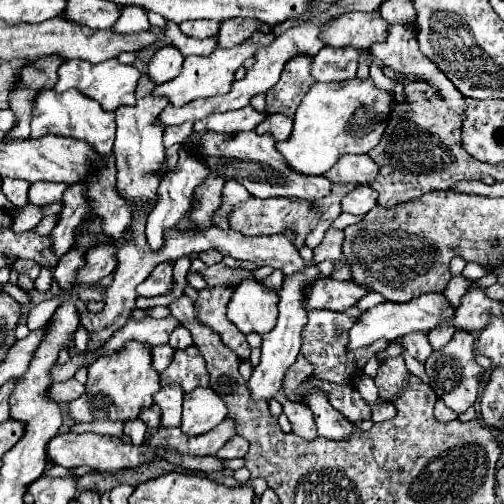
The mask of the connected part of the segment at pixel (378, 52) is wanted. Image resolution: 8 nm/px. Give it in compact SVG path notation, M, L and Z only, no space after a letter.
M394 25L386 37L386 41L376 43L370 47L370 53L380 59L386 67L404 73L404 75L414 75L414 77L422 77L430 87L436 89L436 93L440 93L440 99L448 105L448 109L456 115L462 115L466 111L466 97L462 97L456 87L444 77L444 73L440 73L440 69L436 69L436 65L432 65L418 49L418 41L416 41L416 33L412 33L412 29L404 29L404 25Z

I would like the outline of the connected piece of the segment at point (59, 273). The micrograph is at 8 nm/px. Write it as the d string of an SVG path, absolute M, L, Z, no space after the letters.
M70 249L56 265L54 269L54 277L56 281L64 287L64 289L70 289L72 283L74 283L74 271L78 267L82 267L82 261L84 261L84 251L86 249Z

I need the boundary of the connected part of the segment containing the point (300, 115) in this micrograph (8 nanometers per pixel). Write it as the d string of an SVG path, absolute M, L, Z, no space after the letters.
M344 81L344 83L314 83L312 89L302 99L300 107L294 115L294 129L286 141L278 141L276 149L282 153L286 165L302 175L324 175L328 169L336 165L336 161L346 153L368 153L380 141L380 133L384 133L386 117L390 109L390 95L374 87L368 81Z

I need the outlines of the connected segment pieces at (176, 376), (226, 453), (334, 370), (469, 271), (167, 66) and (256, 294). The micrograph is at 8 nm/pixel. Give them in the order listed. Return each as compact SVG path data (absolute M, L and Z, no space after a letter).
M192 345L186 349L176 349L172 363L160 373L160 385L180 385L186 393L196 387L208 387L208 371L204 357Z
M234 435L226 445L224 449L220 449L216 455L220 459L234 459L234 457L244 457L248 451L248 441L242 439L240 435Z
M324 309L308 311L308 323L304 327L302 355L314 365L314 375L318 375L320 379L352 385L354 377L358 373L362 373L362 367L366 365L366 361L388 345L388 341L376 341L376 345L370 345L368 349L358 349L358 351L348 353L344 349L344 345L348 341L346 335L348 335L348 329L352 323L356 323L356 319L348 317L346 313L340 313L340 311L324 311Z
M466 263L464 271L462 271L464 279L478 279L478 277L484 277L486 275L486 269L482 269L478 263Z
M164 45L164 47L156 49L154 57L148 63L148 71L146 73L152 77L152 81L156 85L160 85L160 83L166 83L166 81L170 81L170 79L180 75L182 61L184 61L184 57L182 57L178 47Z
M242 279L228 303L228 319L242 331L266 333L276 323L278 291L258 279Z

